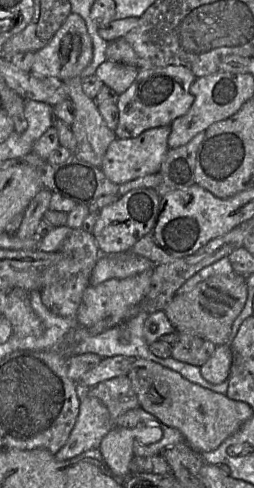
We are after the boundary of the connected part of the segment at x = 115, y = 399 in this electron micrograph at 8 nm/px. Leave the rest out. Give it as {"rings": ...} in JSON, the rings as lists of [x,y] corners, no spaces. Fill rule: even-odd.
{"rings":[[[118,376],[100,382],[90,388],[88,394],[98,398],[107,407],[114,424],[127,411],[140,407],[137,395],[127,376]]]}

